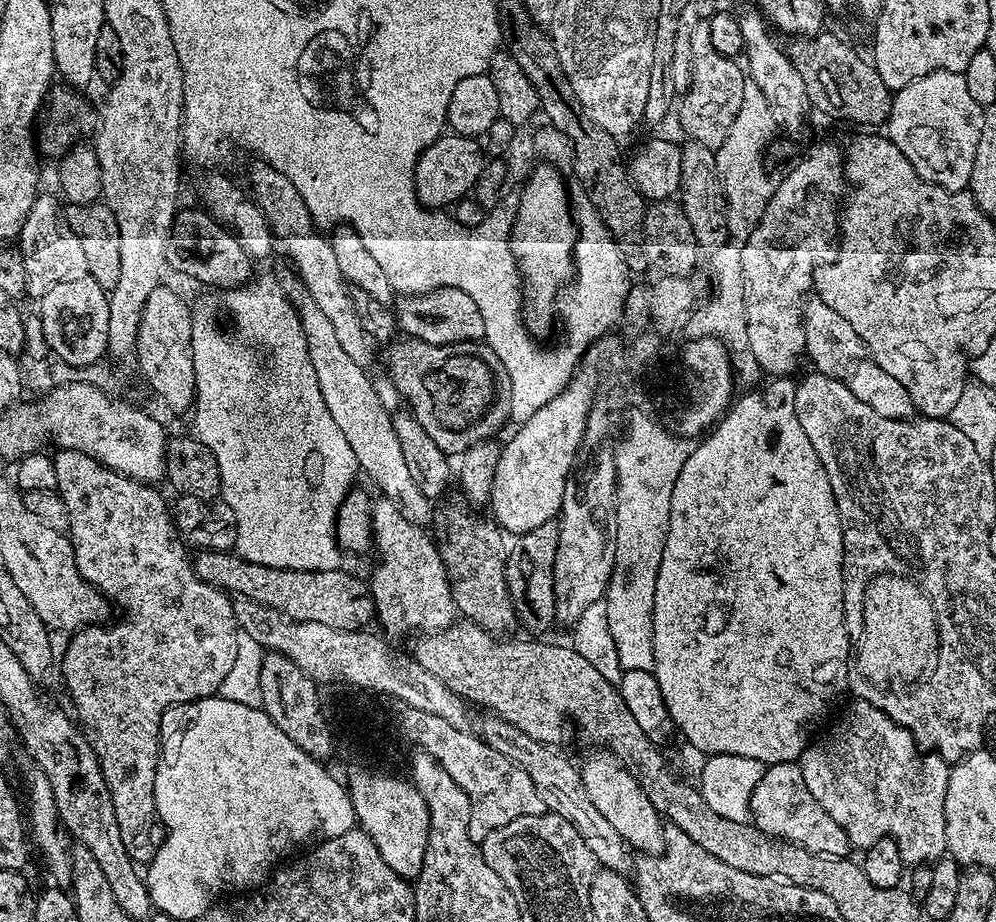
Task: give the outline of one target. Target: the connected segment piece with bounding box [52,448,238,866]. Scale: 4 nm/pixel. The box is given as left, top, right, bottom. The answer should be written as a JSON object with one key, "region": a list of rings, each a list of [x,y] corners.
{"region":[[[59,449],[52,456],[52,461],[54,462],[54,470],[58,473],[56,492],[62,498],[62,502],[66,502],[66,510],[68,511],[67,535],[72,542],[74,558],[80,576],[83,580],[89,580],[98,591],[103,592],[109,601],[115,602],[117,605],[120,603],[128,611],[128,620],[120,620],[117,624],[109,623],[107,626],[89,626],[79,629],[69,639],[73,640],[64,648],[64,661],[60,664],[60,672],[64,675],[64,684],[68,687],[68,696],[72,699],[73,706],[76,707],[77,713],[75,712],[75,715],[94,741],[96,756],[100,760],[100,769],[104,775],[104,781],[108,784],[110,798],[114,802],[114,814],[118,818],[118,830],[122,830],[122,846],[126,846],[126,854],[130,854],[130,858],[135,864],[147,866],[158,854],[166,835],[164,824],[156,812],[156,803],[154,802],[154,774],[160,757],[162,714],[167,708],[175,708],[177,704],[193,704],[196,700],[215,696],[219,693],[222,678],[233,668],[234,658],[238,651],[238,625],[234,614],[234,600],[224,589],[210,586],[196,573],[196,565],[190,559],[190,556],[188,560],[189,549],[176,530],[176,522],[172,518],[169,501],[164,501],[163,494],[158,490],[159,487],[132,480],[129,476],[124,476],[120,472],[115,472],[112,468],[107,468],[105,464],[98,463],[94,458],[90,458],[78,450]]]}

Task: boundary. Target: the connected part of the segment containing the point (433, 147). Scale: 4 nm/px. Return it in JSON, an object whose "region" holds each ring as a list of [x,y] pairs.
{"region":[[[441,134],[422,154],[416,163],[414,186],[418,202],[426,208],[444,210],[447,204],[456,204],[464,195],[473,191],[478,176],[483,170],[486,153],[479,139]]]}

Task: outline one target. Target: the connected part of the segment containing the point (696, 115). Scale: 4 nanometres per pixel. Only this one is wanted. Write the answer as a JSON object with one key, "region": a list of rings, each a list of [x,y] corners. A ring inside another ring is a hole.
{"region":[[[707,31],[700,33],[692,40],[692,83],[683,93],[684,101],[680,104],[680,128],[688,140],[698,142],[713,150],[720,148],[730,134],[730,126],[740,117],[740,107],[744,105],[746,89],[746,72],[736,65],[737,61],[730,56],[718,54],[710,42]]]}

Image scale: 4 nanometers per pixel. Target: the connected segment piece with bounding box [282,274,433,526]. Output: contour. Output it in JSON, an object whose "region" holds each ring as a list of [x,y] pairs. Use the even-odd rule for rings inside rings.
{"region":[[[289,274],[282,280],[284,295],[294,306],[298,318],[302,322],[302,330],[306,334],[306,350],[310,350],[310,366],[314,366],[314,375],[318,378],[318,390],[322,390],[322,402],[326,402],[326,410],[330,410],[330,418],[334,418],[338,430],[350,442],[350,450],[354,450],[359,471],[364,472],[381,488],[383,495],[393,500],[401,512],[416,524],[424,526],[432,516],[433,505],[418,490],[410,469],[406,466],[406,457],[402,455],[402,445],[398,443],[398,434],[392,425],[393,413],[378,402],[378,394],[374,394],[372,376],[358,362],[346,354],[346,349],[338,342],[333,324],[322,315],[322,310],[314,302],[310,290],[299,276]]]}

